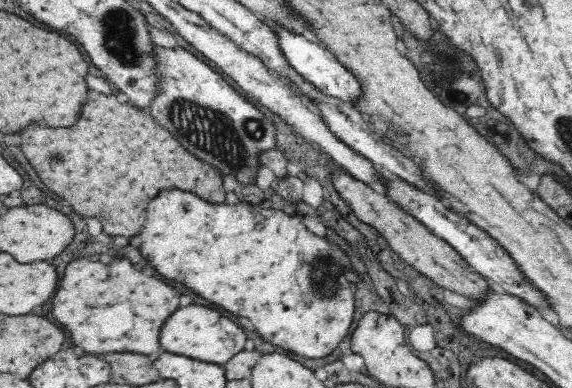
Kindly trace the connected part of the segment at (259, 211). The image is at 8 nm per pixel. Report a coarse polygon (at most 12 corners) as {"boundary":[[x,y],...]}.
{"boundary":[[163,190],[143,256],[323,358],[356,273],[297,216]]}

